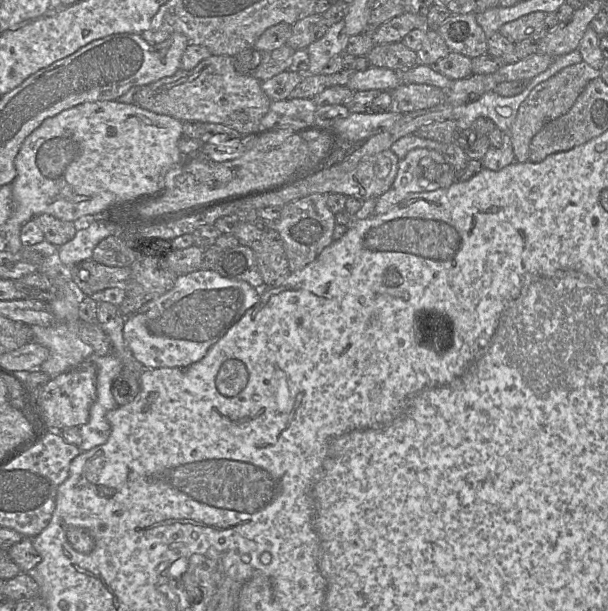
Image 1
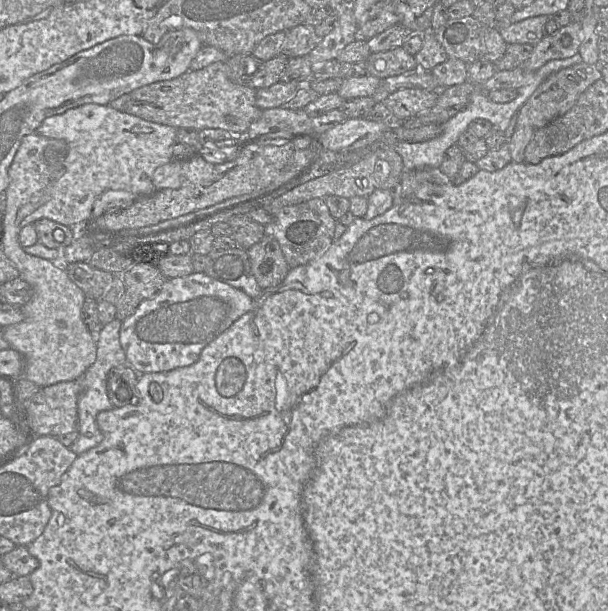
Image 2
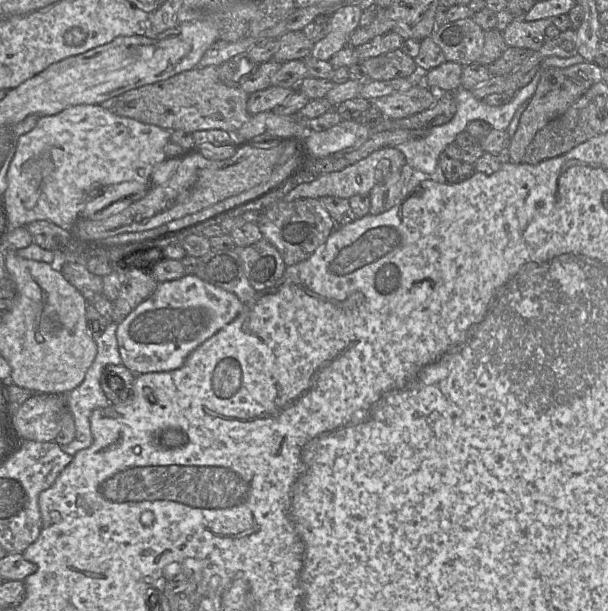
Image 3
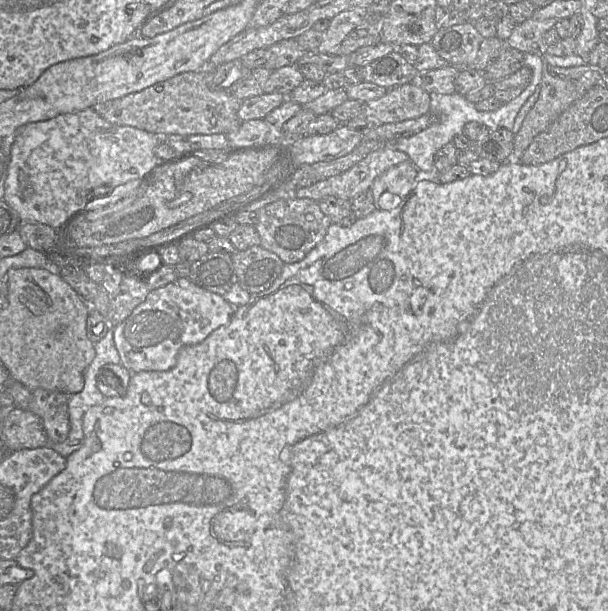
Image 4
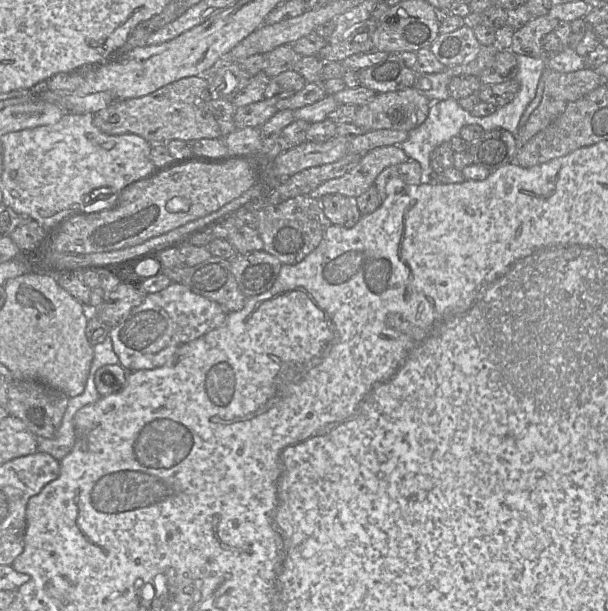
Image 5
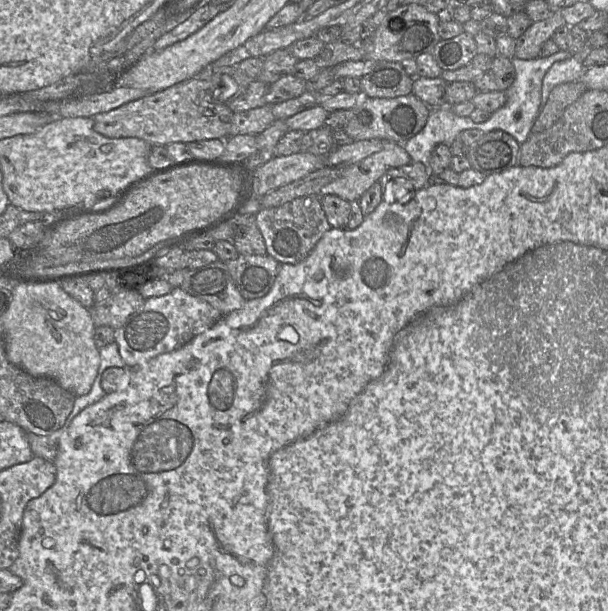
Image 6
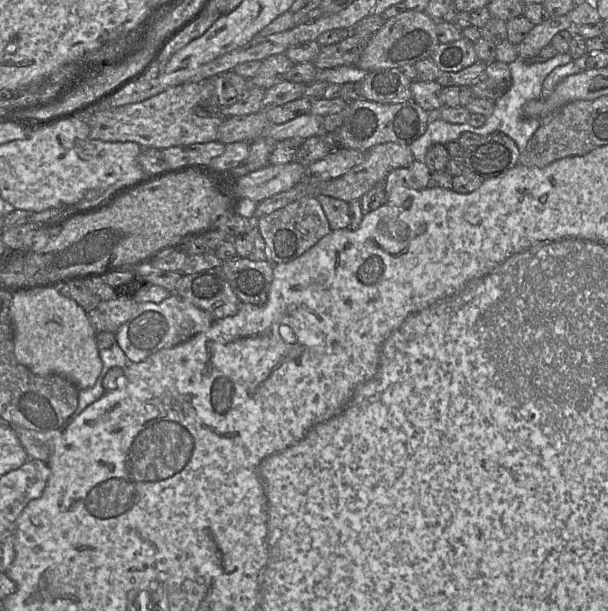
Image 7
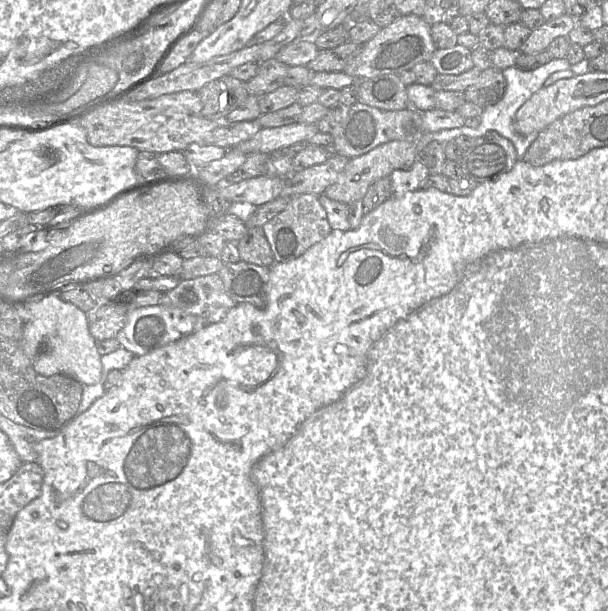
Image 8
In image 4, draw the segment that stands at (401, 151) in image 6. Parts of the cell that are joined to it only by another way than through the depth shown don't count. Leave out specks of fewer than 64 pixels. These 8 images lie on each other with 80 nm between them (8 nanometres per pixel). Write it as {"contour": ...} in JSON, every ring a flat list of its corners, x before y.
{"contour":[[379,149,368,154,347,171,301,188,296,198,315,201,329,196,351,201,356,196,371,190,375,179,388,169,409,160,409,156,397,149]]}

